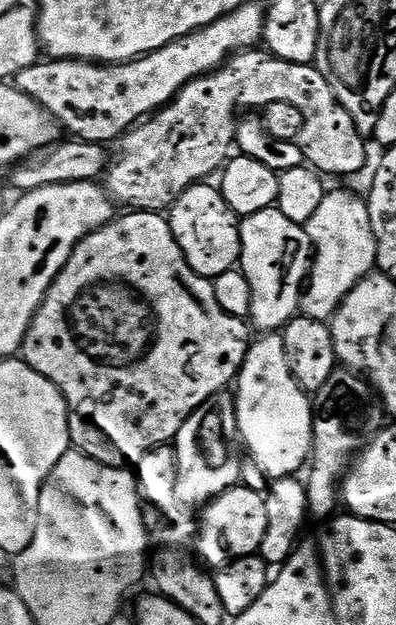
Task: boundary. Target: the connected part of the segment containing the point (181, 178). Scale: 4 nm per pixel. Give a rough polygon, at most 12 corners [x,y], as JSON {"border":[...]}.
{"border":[[250,50],[120,136],[117,204],[167,212],[223,168],[240,107],[302,113],[305,164],[367,165],[318,68]]}

